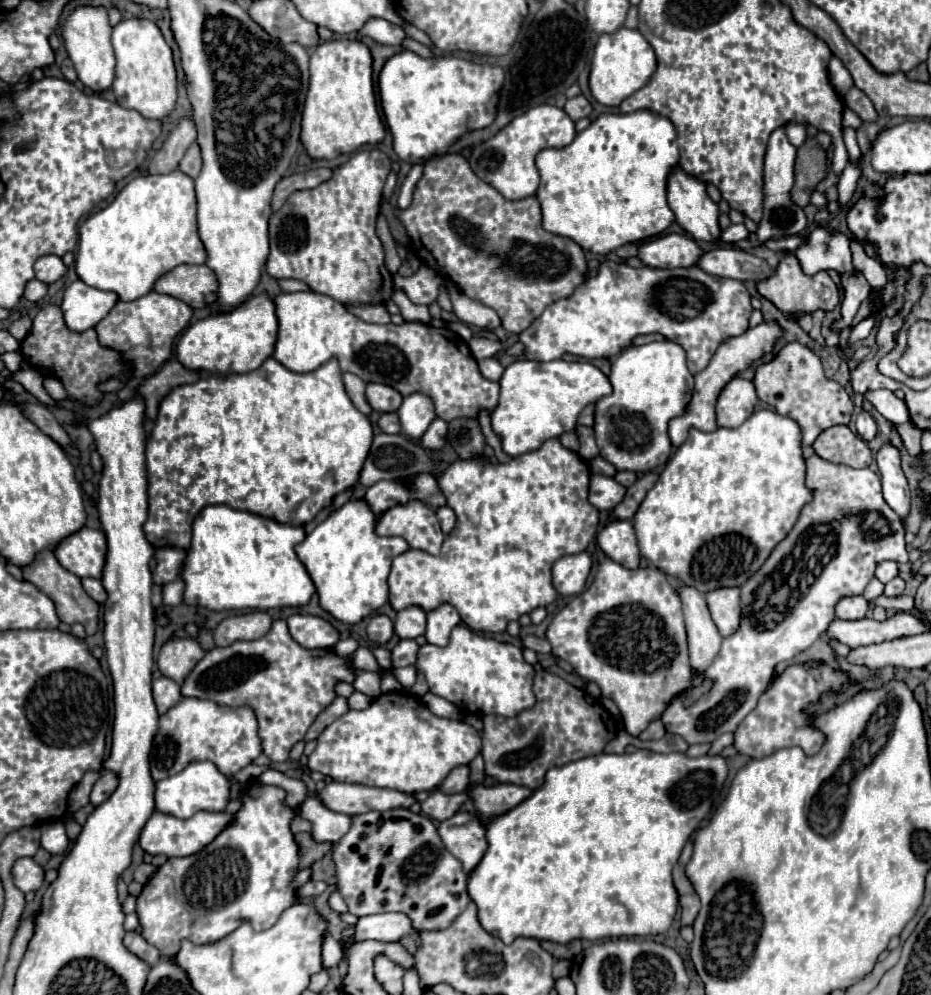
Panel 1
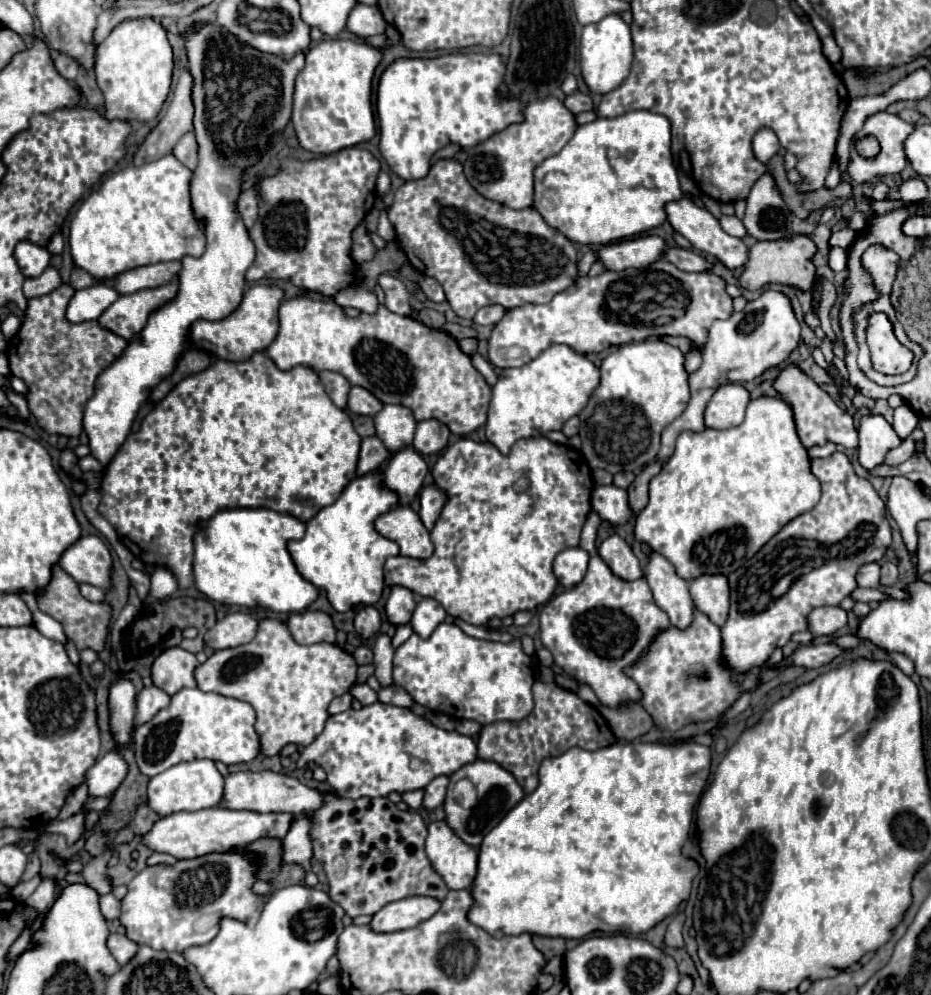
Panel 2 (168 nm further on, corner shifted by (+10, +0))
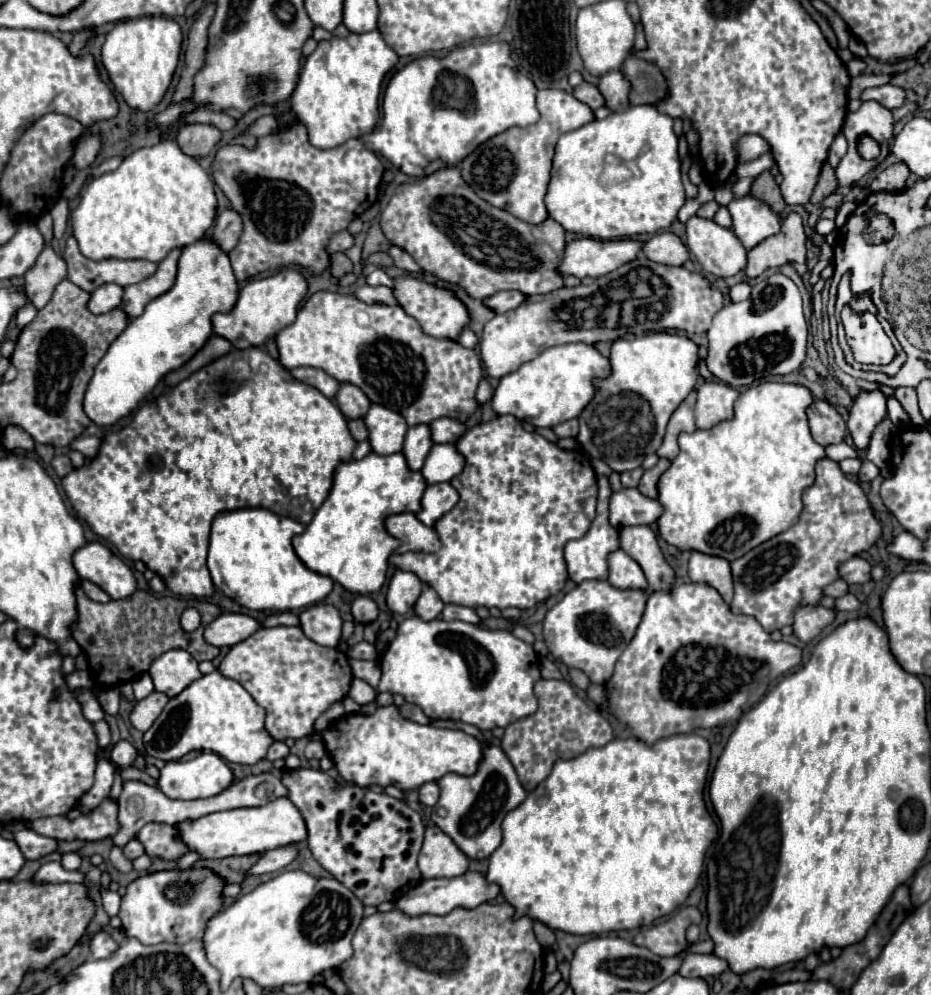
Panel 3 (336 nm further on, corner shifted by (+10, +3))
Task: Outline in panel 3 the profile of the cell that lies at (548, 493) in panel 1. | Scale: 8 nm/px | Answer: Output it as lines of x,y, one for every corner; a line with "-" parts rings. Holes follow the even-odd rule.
501,415
469,429
457,443
465,457
465,469
451,479
459,491
457,505
445,513
435,529
443,541
437,553
393,555
389,561
405,571
413,571
423,583
431,585
445,603
465,607
517,607
531,609
551,595
557,595
567,581
563,547
571,539
581,539
595,519
597,479
589,459
579,451
563,451
539,433
525,431
513,415

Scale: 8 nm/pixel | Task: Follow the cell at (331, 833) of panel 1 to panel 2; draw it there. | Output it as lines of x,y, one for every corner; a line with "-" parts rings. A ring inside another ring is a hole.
299,816
293,820
289,834
283,838
283,862
285,864
303,864
306,871
305,883
314,887
319,883
318,877
311,869
313,856
313,838
309,838
309,830
313,826
313,818

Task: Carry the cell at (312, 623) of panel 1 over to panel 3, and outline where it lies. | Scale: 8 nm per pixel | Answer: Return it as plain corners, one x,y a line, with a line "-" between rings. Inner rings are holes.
313,605
305,609
301,615
301,629
303,633
323,645
323,647
337,647
341,639
341,617
333,605

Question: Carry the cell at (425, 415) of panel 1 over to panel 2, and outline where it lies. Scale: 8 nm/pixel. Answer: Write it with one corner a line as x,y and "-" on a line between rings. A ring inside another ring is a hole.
385,404
383,410
375,416
377,436
385,442
391,452
397,452
405,446
411,446
417,420
407,406

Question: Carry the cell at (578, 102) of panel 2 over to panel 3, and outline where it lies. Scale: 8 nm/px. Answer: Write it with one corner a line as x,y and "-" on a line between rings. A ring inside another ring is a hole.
583,81
581,85
577,85
575,91
573,91
573,95
575,95
579,101
587,103
591,109
599,109
601,105
605,105
605,97
601,95
601,91
599,91
595,85
587,83
587,81

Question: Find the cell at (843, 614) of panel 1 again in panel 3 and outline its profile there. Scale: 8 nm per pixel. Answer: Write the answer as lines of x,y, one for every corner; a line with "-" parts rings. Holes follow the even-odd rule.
821,605
799,607
793,617
793,635
799,641
807,643
813,637
817,637
821,633
821,629
833,621
833,617
835,617
833,611
825,609

